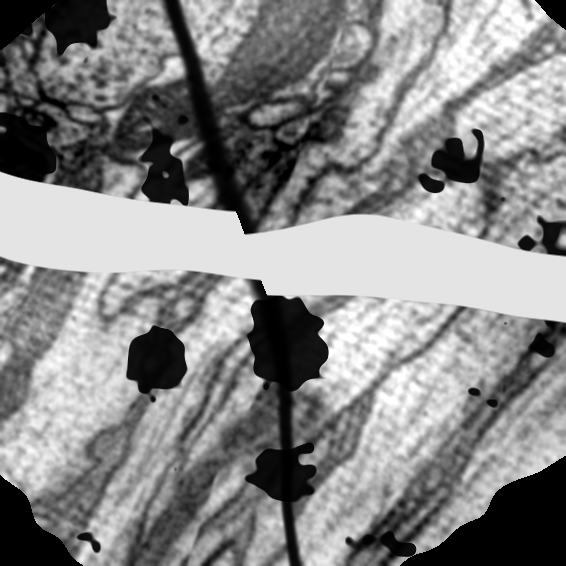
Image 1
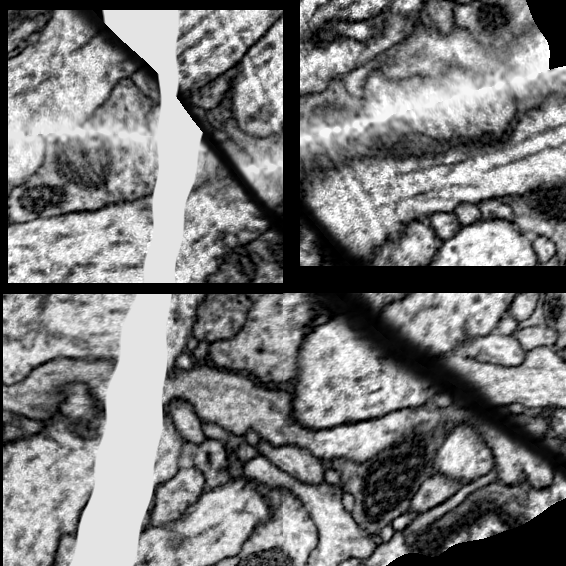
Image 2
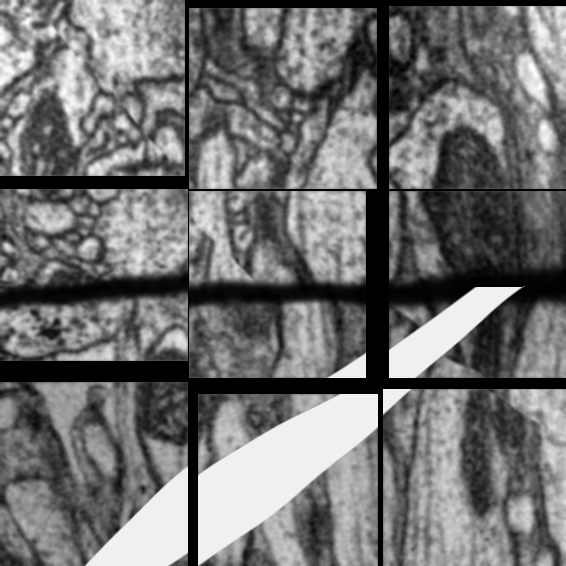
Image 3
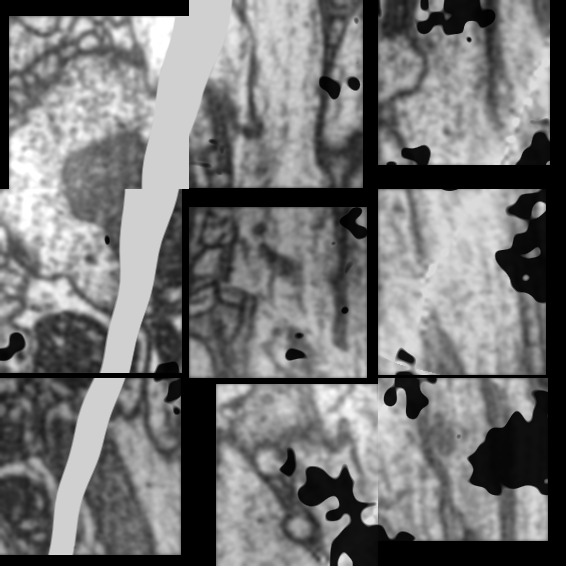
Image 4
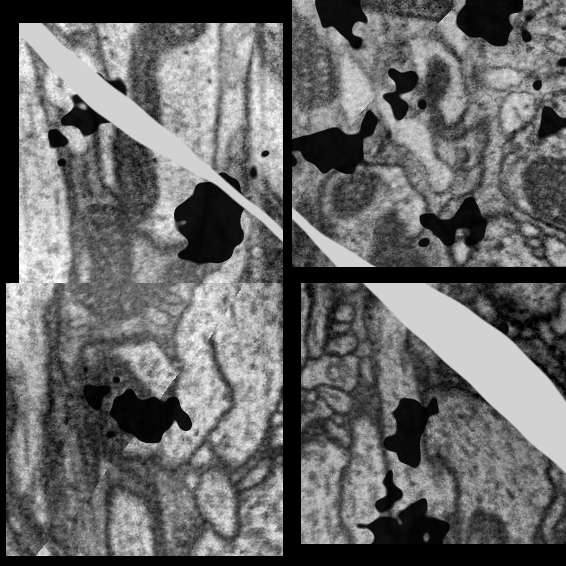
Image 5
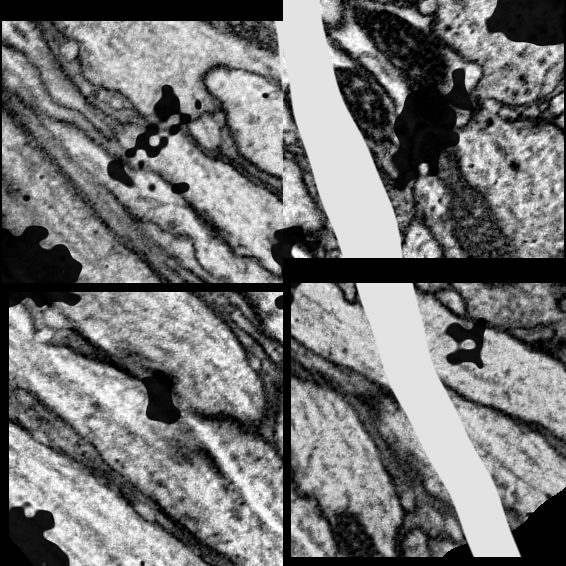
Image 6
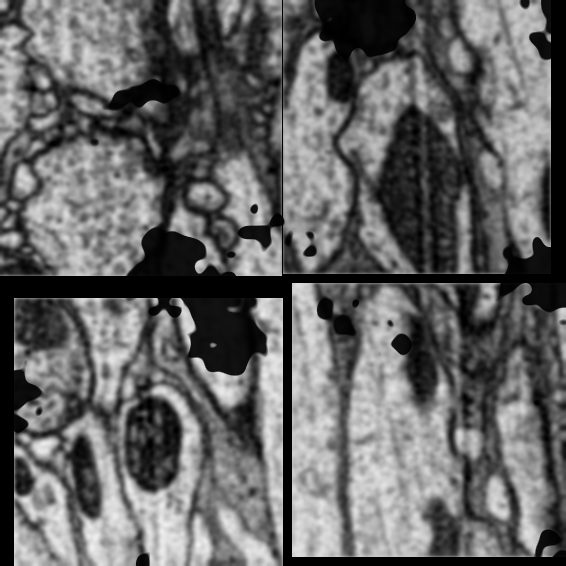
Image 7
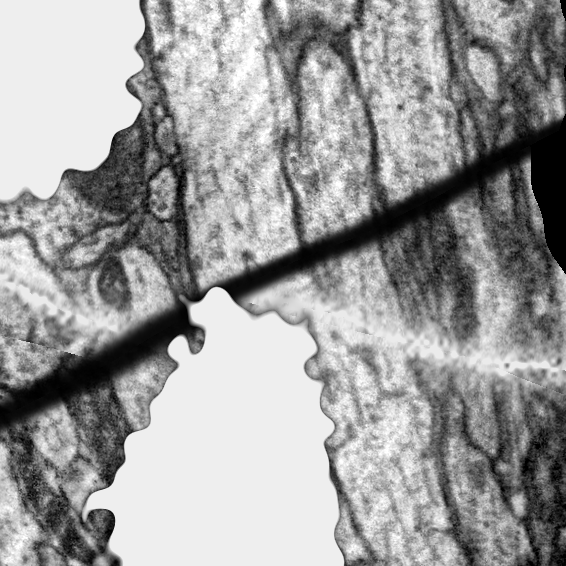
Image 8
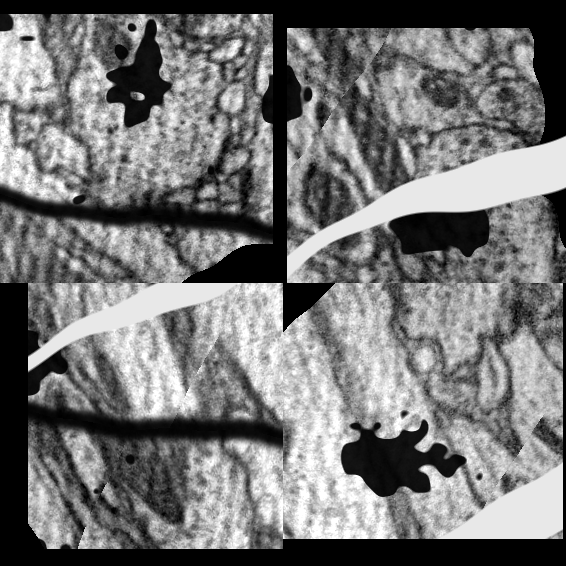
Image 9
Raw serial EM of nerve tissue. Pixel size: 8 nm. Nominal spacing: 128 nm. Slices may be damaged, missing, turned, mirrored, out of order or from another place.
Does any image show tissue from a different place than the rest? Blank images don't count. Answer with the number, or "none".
2

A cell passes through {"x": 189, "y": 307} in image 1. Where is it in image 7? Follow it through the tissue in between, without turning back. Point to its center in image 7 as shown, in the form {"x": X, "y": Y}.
{"x": 203, "y": 552}

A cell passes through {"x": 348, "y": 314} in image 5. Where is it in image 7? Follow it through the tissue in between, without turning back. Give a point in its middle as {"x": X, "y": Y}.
{"x": 227, "y": 234}

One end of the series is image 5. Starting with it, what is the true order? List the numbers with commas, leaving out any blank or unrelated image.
5, 3, 7, 9, 6, 1, 4, 8

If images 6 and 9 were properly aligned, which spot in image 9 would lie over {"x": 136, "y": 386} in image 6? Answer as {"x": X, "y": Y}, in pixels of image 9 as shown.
{"x": 97, "y": 407}

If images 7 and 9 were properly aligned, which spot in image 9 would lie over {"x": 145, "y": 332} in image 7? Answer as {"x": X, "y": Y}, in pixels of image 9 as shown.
{"x": 72, "y": 25}

